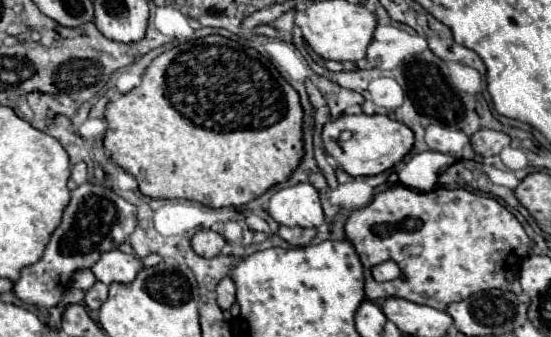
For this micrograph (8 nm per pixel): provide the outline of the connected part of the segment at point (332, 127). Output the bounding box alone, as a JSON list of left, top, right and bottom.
[322,113,414,177]

